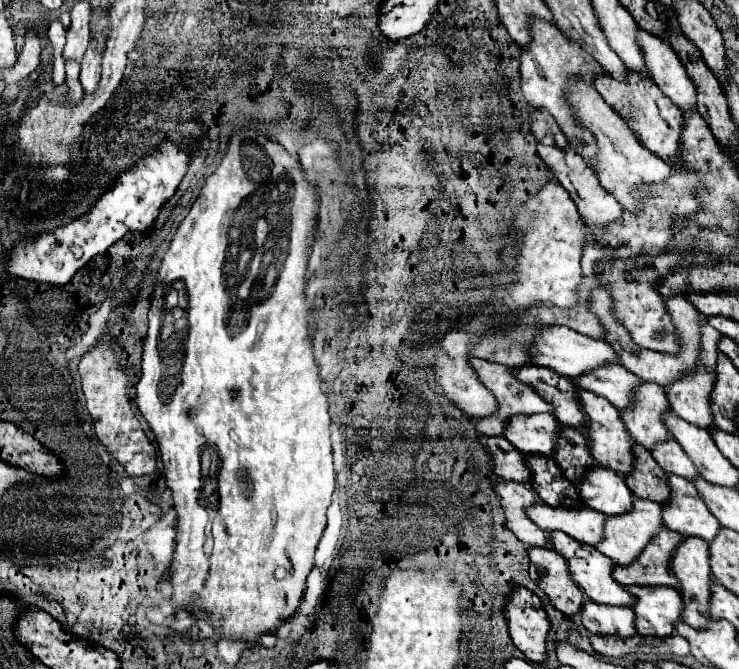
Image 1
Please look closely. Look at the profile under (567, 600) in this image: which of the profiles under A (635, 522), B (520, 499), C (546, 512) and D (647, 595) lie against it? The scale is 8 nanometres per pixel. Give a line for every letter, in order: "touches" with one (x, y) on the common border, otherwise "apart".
A: apart
B: touches (538, 546)
C: apart
D: apart

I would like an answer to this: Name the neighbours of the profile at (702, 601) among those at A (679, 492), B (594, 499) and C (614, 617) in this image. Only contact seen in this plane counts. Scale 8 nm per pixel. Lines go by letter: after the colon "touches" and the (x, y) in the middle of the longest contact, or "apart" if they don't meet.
A: touches (697, 536)
B: apart
C: apart

